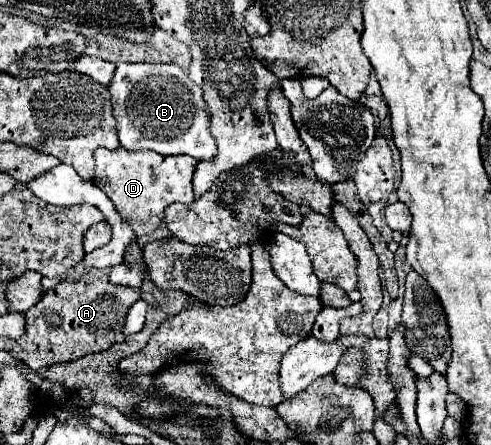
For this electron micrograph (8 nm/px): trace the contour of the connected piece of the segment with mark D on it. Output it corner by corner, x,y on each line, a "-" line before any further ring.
123,147
115,151
97,149
95,151
95,183
105,195
113,201
117,213
137,235
151,235
161,225
161,213
171,203
189,205
193,195
191,177
197,165
197,159
189,155
165,157
155,151
127,151

